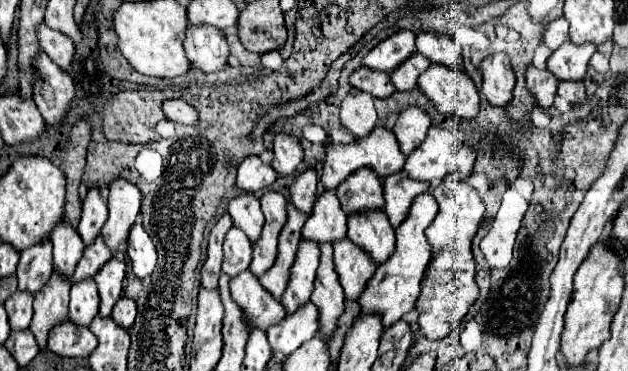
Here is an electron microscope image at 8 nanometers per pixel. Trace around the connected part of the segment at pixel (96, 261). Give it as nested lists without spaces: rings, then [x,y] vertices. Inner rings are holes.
[[[99,236],[97,240],[95,240],[97,244],[91,248],[85,248],[85,256],[79,260],[79,264],[77,264],[77,272],[75,272],[75,280],[89,280],[89,278],[93,278],[95,276],[95,272],[99,272],[99,268],[107,262],[107,260],[111,260],[111,252],[109,252],[109,248],[105,248],[105,242],[103,242],[103,238]]]

